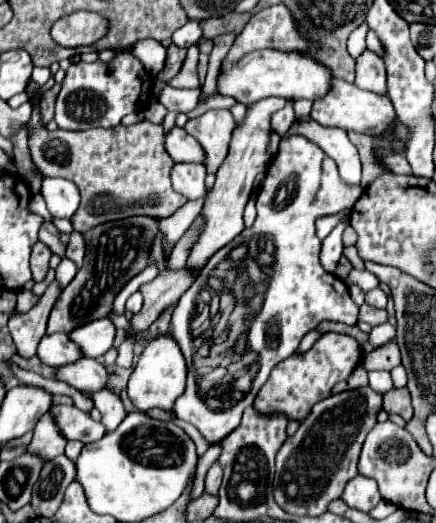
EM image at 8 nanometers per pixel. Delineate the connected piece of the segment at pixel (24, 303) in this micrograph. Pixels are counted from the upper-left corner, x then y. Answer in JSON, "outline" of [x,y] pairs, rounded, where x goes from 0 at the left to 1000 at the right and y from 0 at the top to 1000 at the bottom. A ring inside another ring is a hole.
{"outline":[[[50,553],[50,556],[41,560],[41,583],[37,583],[37,591],[41,591],[46,598],[50,598],[50,595],[69,595],[69,587],[78,587],[87,576],[92,576],[92,564],[78,564],[73,556]]]}

